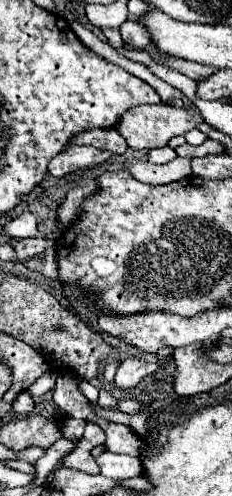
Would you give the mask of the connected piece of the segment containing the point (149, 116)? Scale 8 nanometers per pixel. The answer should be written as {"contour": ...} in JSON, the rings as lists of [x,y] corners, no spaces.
{"contour":[[[159,103],[159,105],[141,105],[141,107],[127,109],[125,117],[121,117],[121,121],[117,123],[117,131],[123,135],[129,147],[137,150],[153,149],[167,145],[171,137],[195,129],[199,123],[203,123],[203,117],[199,111],[187,111],[183,107]]]}

